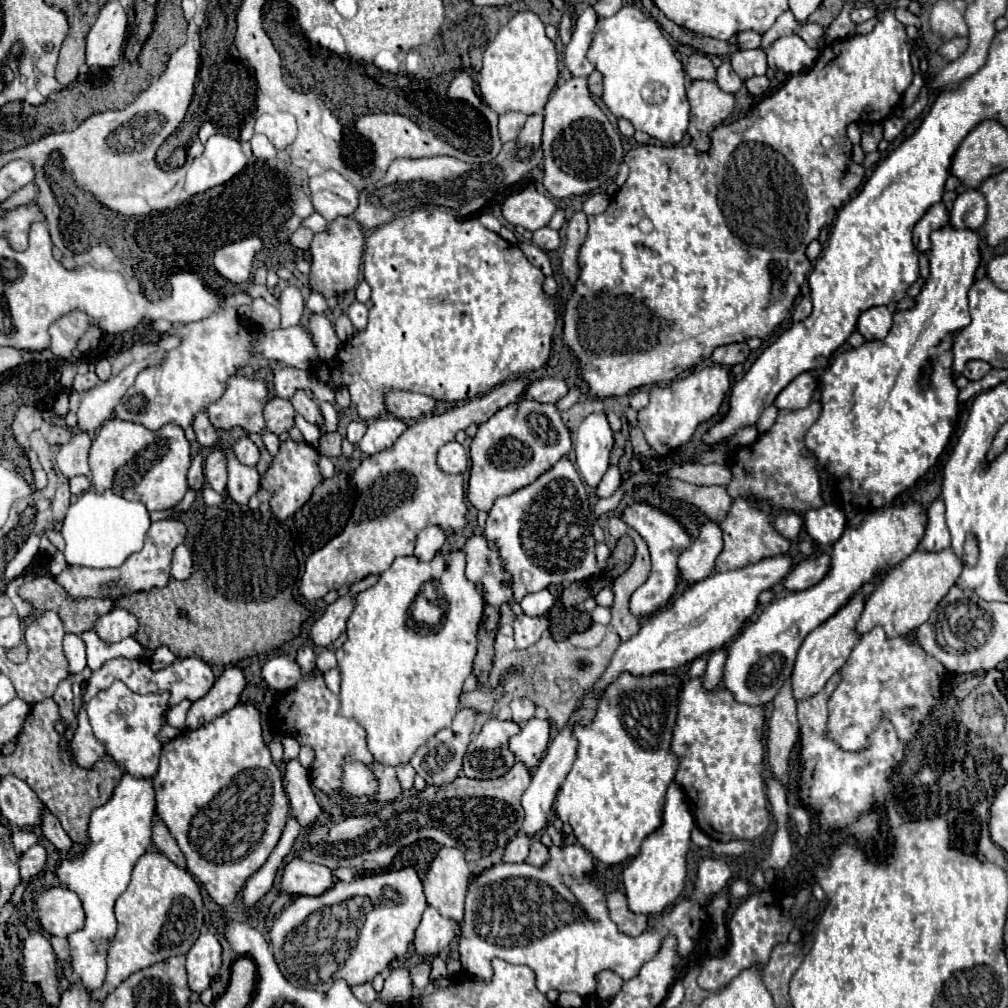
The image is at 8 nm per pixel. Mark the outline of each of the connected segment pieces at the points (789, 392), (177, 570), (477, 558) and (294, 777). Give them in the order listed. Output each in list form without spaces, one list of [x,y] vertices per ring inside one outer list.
[[[809,372],[799,374],[793,382],[789,382],[779,396],[775,398],[775,406],[781,408],[805,408],[805,404],[811,402],[815,390],[815,380]]]
[[[181,544],[175,552],[173,552],[173,564],[171,564],[171,576],[175,580],[189,580],[193,574],[193,560],[189,550]]]
[[[475,534],[467,538],[467,542],[461,546],[461,552],[467,556],[465,576],[483,588],[483,600],[495,608],[507,604],[511,598],[511,588],[503,586],[501,582],[509,580],[509,576],[501,572],[501,558],[487,546],[485,536]]]
[[[291,760],[285,764],[285,782],[285,792],[291,804],[291,816],[303,828],[313,828],[321,816],[321,806],[317,804],[315,794],[311,790],[309,774],[299,764],[299,760]]]

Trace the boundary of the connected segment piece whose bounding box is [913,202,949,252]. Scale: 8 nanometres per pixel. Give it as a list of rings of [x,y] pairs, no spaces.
[[[943,202],[933,204],[925,212],[925,216],[915,224],[915,230],[913,230],[913,242],[919,248],[919,252],[927,252],[929,250],[929,244],[931,244],[929,234],[935,228],[943,228],[947,224],[949,224],[949,210],[947,210],[947,206]]]

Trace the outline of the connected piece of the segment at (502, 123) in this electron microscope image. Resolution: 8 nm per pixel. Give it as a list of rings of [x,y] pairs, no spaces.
[[[507,112],[507,114],[501,114],[499,116],[499,134],[501,134],[501,140],[503,142],[509,142],[509,140],[515,140],[519,130],[523,128],[527,116],[521,114],[521,112]]]

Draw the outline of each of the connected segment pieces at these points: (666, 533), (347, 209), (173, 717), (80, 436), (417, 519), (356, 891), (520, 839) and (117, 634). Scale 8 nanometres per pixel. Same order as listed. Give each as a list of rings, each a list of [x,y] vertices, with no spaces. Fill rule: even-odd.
[[[637,502],[633,506],[627,506],[625,512],[621,514],[621,520],[625,520],[629,526],[633,526],[643,536],[643,540],[647,542],[649,552],[651,552],[651,564],[653,564],[651,574],[649,574],[647,582],[633,592],[631,604],[629,604],[629,608],[635,616],[651,616],[657,608],[665,606],[669,602],[669,598],[675,594],[675,588],[679,582],[677,558],[691,544],[691,536],[685,532],[685,528],[673,516],[669,516],[649,504]]]
[[[327,170],[327,172],[311,178],[309,188],[311,188],[311,194],[313,194],[315,210],[329,222],[333,222],[341,216],[353,216],[357,206],[359,206],[359,190],[351,182],[347,182],[341,174],[333,172],[333,170]]]
[[[183,700],[181,704],[177,704],[175,708],[171,708],[169,710],[169,714],[167,714],[167,722],[173,726],[173,728],[185,728],[185,716],[187,716],[187,710],[189,710],[189,706],[191,706],[191,702],[189,700]]]
[[[77,432],[69,444],[59,448],[55,464],[63,472],[63,476],[67,476],[67,478],[73,478],[79,474],[89,476],[89,464],[87,464],[89,444],[91,444],[89,434]]]
[[[529,378],[507,380],[481,398],[419,420],[397,438],[395,446],[367,456],[351,474],[351,482],[359,492],[353,514],[337,538],[309,556],[299,592],[311,602],[323,598],[329,590],[339,590],[345,584],[385,572],[397,556],[413,554],[415,538],[427,526],[439,526],[445,536],[461,532],[467,526],[465,480],[461,474],[447,474],[437,466],[437,450],[451,442],[459,430],[473,422],[483,424],[497,410],[517,402],[527,386]]]
[[[415,868],[357,876],[349,884],[337,882],[321,896],[297,896],[273,922],[273,928],[269,932],[271,950],[279,964],[279,970],[295,988],[331,988],[331,982],[335,982],[337,978],[343,978],[349,986],[365,984],[387,970],[395,958],[401,958],[407,952],[425,906],[427,902],[423,896],[423,884]],[[357,896],[369,900],[365,918],[357,918]]]
[[[517,836],[515,840],[509,842],[505,850],[505,862],[523,862],[529,854],[529,848],[531,848],[529,836]]]
[[[113,608],[109,614],[101,616],[101,620],[97,620],[97,628],[93,628],[101,640],[105,642],[119,642],[123,638],[129,638],[129,636],[135,636],[139,624],[137,624],[137,618],[123,610],[123,608]]]

